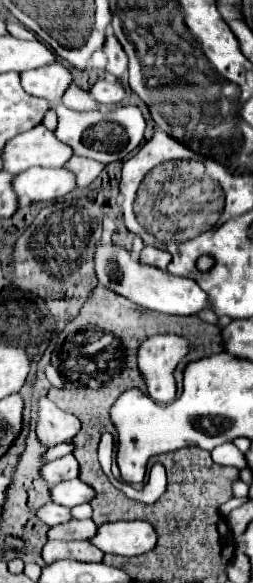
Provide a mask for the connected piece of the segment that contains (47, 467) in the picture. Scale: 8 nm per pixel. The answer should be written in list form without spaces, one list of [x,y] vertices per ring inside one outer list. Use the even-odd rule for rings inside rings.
[[[63,455],[51,463],[45,463],[41,465],[39,469],[41,477],[49,483],[49,485],[57,485],[61,481],[67,481],[67,479],[75,479],[79,475],[79,465],[75,461],[73,455]]]

